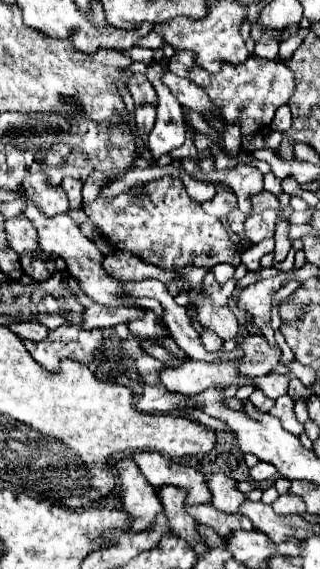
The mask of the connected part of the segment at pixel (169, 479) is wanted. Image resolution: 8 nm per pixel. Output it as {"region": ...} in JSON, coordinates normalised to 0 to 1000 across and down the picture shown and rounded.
{"region":[[[428,796],[422,814],[447,828],[453,842],[484,852],[484,859],[509,852],[547,852],[584,859],[584,888],[634,888],[659,884],[659,863],[647,859],[647,838],[584,817],[547,814],[503,796]]]}

